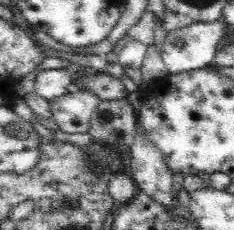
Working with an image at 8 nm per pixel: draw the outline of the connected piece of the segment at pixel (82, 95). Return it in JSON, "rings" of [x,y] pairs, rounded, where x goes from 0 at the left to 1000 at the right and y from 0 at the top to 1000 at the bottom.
{"rings":[[[299,391],[256,426],[214,439],[222,522],[265,574],[291,574],[291,583],[376,574],[389,504],[427,439],[393,396]]]}

